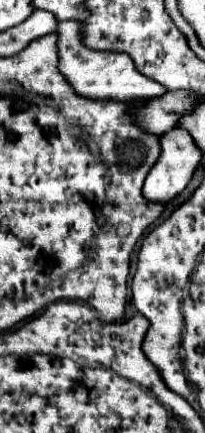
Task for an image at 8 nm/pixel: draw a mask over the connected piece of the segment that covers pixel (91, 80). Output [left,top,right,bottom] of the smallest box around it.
[58,20,166,102]

